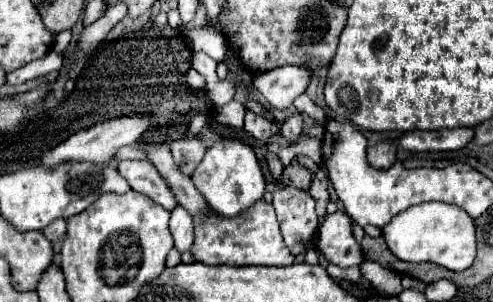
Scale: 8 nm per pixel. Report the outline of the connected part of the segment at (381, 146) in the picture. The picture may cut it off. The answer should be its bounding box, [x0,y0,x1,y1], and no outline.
[368,142,396,170]

